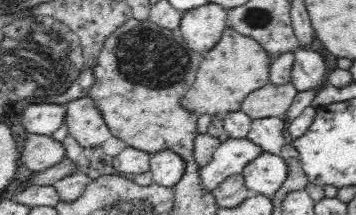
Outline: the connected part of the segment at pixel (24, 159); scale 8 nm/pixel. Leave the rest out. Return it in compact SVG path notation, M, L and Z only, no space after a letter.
M27 134L19 160L29 171L36 174L63 161L66 150L63 143L51 136Z

